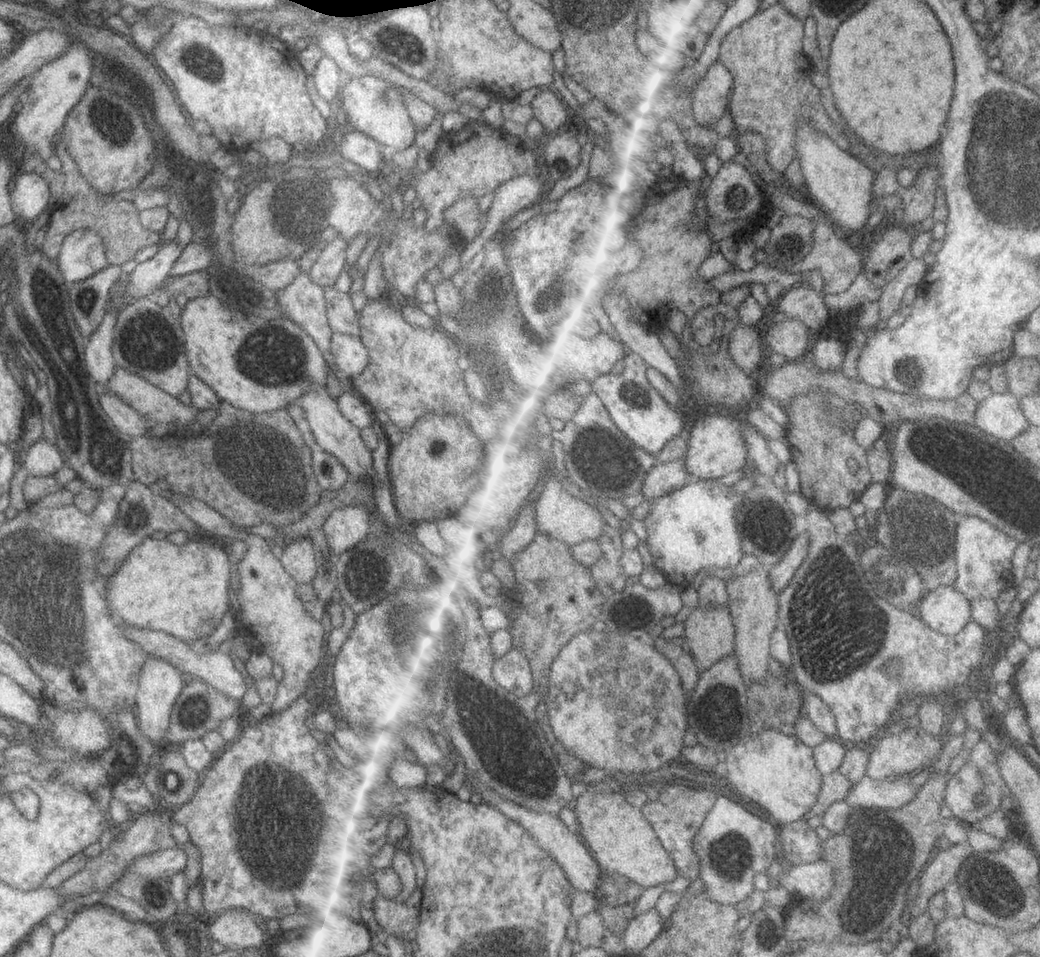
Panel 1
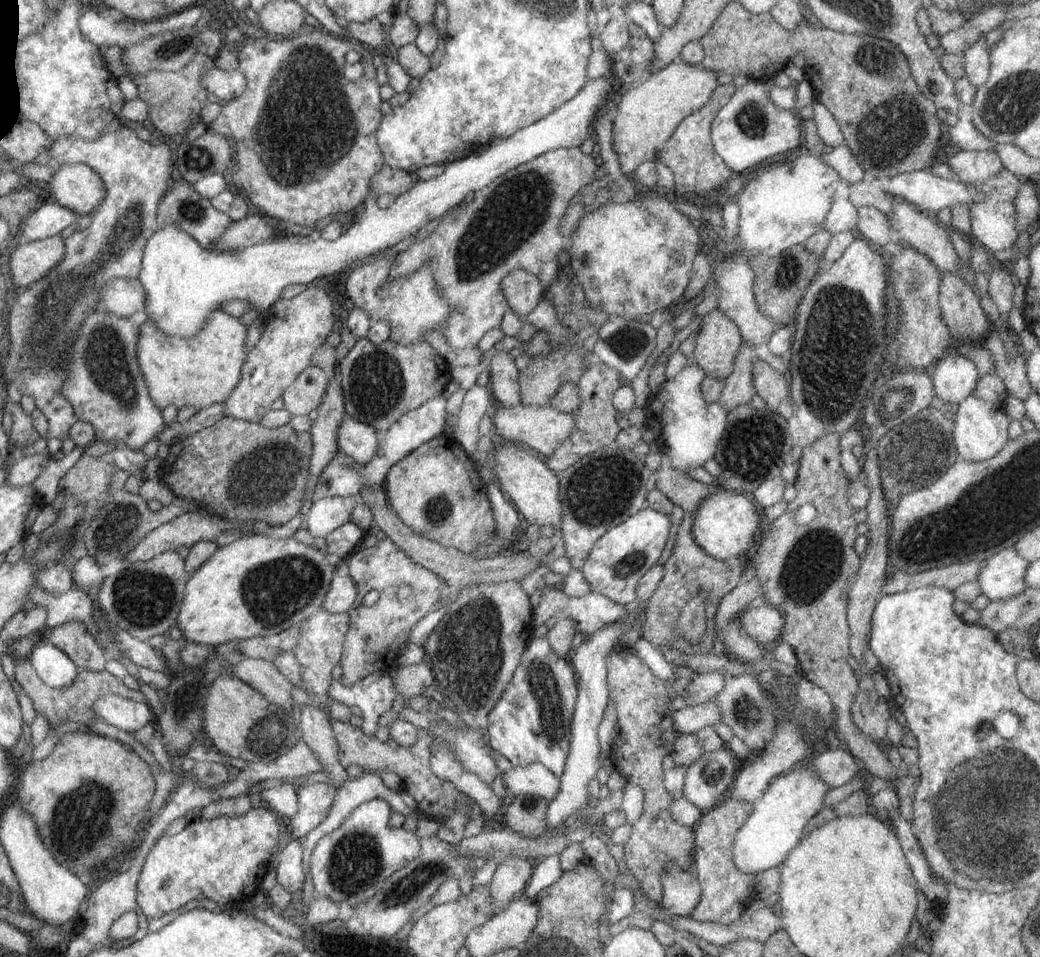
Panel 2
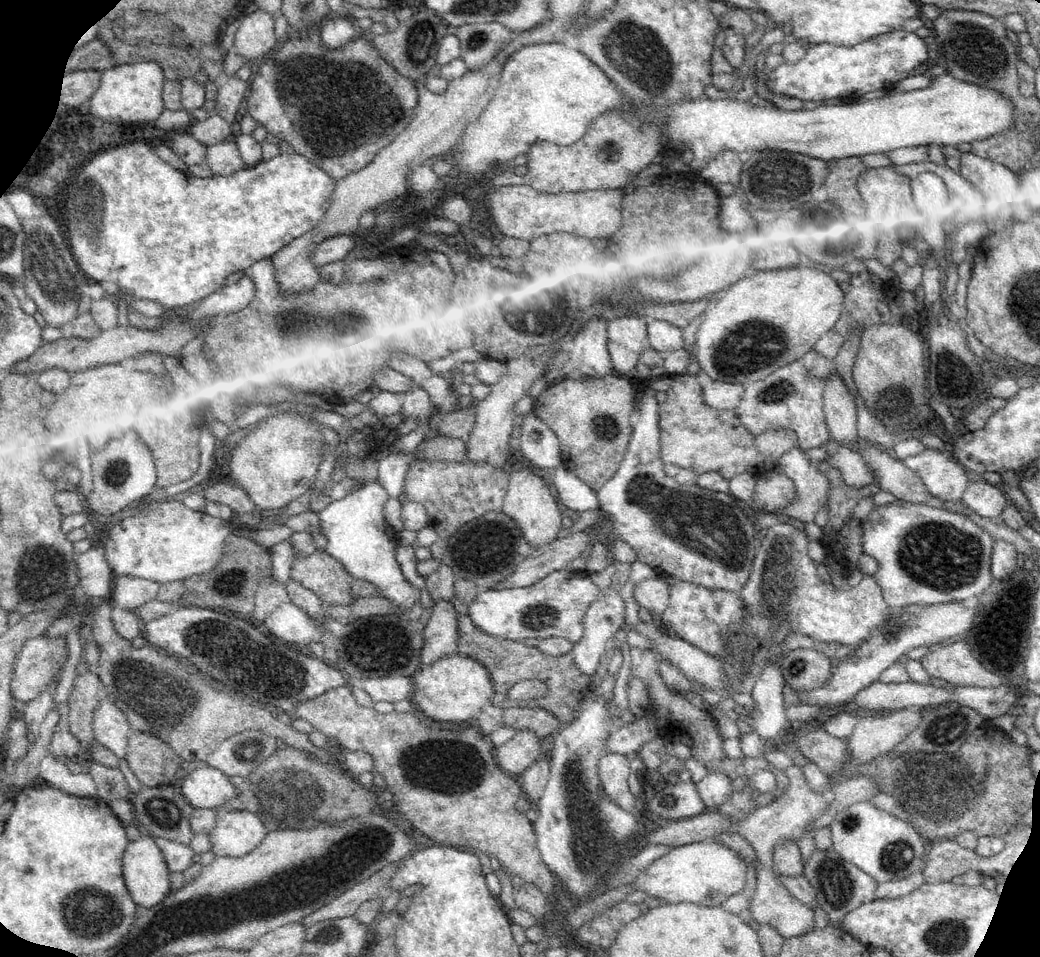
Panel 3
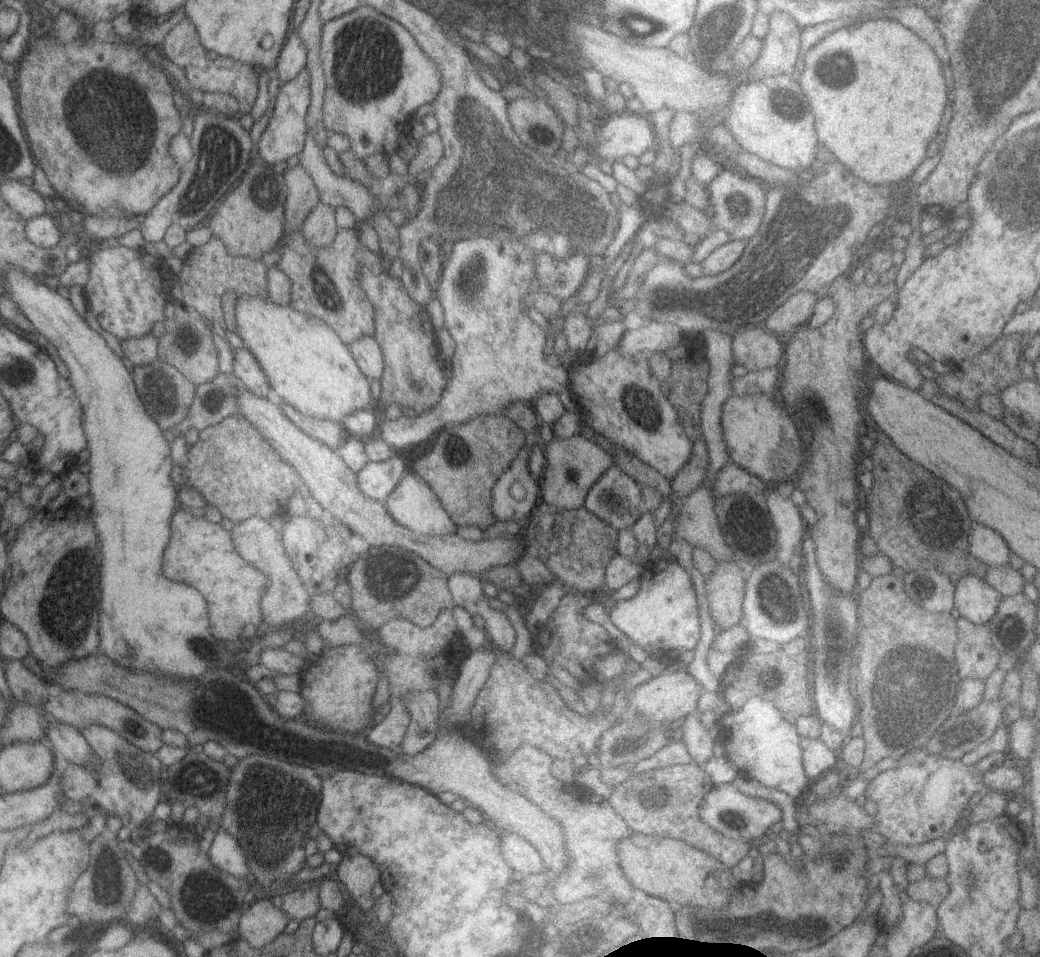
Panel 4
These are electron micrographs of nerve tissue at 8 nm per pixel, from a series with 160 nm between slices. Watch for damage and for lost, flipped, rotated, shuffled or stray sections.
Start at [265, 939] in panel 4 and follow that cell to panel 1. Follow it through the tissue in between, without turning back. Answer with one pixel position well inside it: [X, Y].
[235, 929]

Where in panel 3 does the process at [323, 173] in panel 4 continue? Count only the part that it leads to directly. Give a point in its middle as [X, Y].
[811, 490]

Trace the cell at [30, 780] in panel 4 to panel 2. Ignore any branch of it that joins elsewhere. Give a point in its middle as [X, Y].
[77, 186]

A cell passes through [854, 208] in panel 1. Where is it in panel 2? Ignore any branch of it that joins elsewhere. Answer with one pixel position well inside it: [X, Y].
[776, 826]

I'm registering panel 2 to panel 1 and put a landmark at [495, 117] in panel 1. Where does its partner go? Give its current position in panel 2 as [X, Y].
[469, 846]

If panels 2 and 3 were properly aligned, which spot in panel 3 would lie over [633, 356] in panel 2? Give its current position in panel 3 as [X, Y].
[364, 502]

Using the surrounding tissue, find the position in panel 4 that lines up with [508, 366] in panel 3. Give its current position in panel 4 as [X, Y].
[453, 570]

